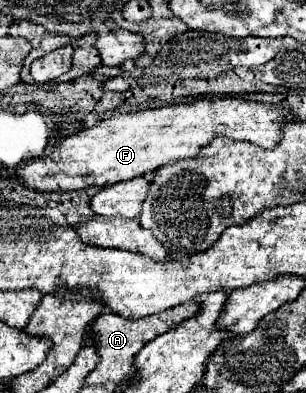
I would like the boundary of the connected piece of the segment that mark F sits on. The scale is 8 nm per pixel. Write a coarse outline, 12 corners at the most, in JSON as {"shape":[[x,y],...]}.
{"shape":[[200,99],[114,115],[16,167],[38,193],[108,187],[218,135],[272,149],[288,109]]}

